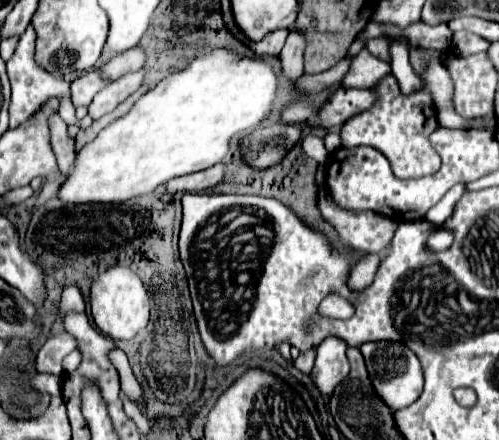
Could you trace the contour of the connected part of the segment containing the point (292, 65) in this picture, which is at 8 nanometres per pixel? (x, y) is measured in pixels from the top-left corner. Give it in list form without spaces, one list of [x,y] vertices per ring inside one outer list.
[[[291,32],[281,54],[279,54],[283,76],[295,80],[303,74],[303,50],[305,50],[303,36],[297,32]]]

